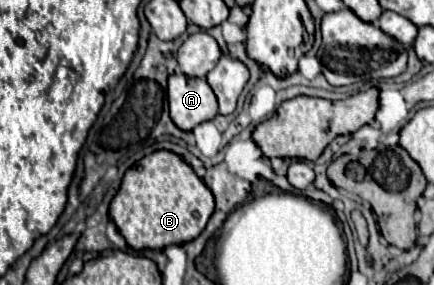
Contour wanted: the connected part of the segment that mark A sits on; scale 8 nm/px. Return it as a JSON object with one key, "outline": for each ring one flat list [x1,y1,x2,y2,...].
{"outline":[[173,73,169,77,167,101,173,123,183,131,191,131,195,125,217,115,217,97,205,77,183,77,183,73]]}

